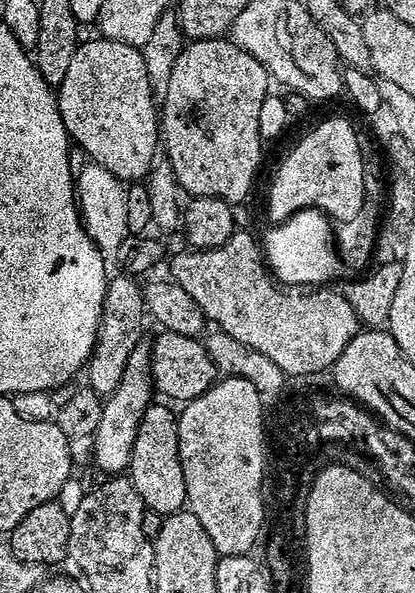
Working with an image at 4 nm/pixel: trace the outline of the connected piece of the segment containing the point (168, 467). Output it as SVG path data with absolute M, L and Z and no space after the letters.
M153 403L141 415L129 466L130 479L146 508L164 515L180 512L187 505L185 471L181 471L179 454L179 419L176 410L167 405Z

